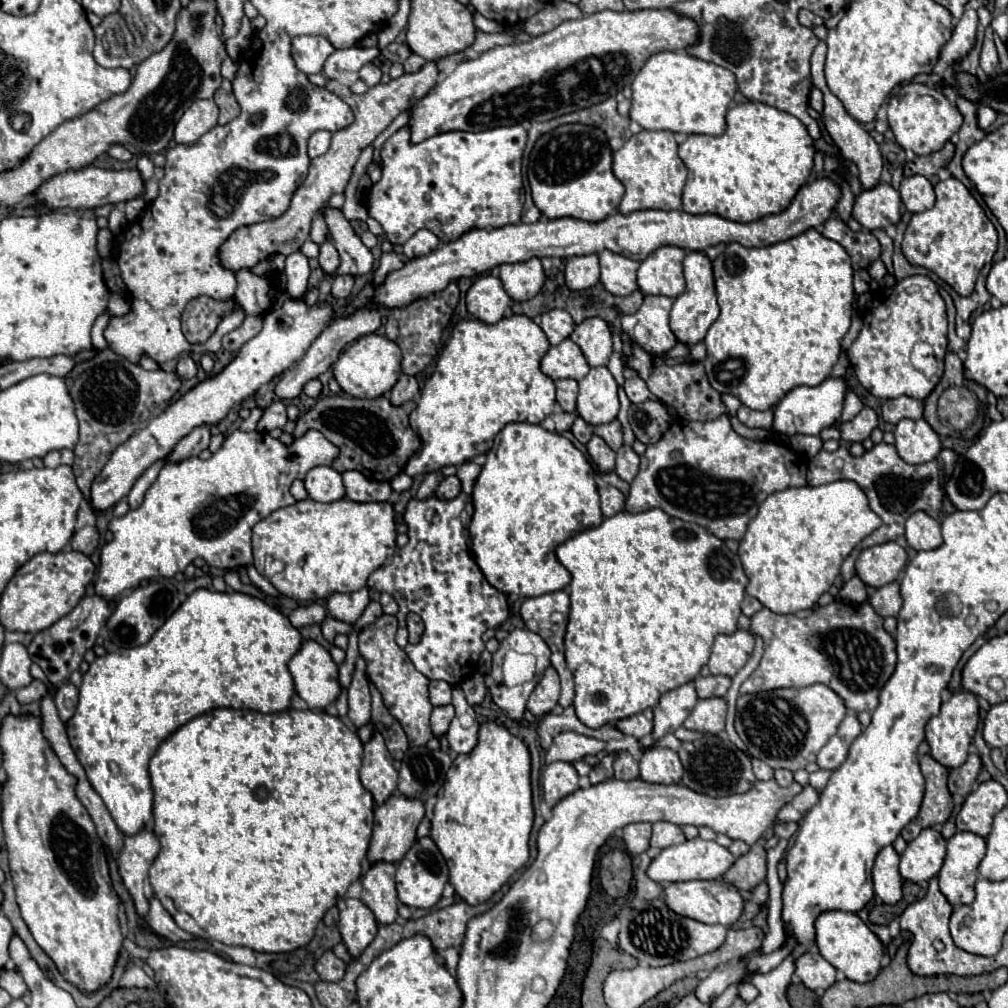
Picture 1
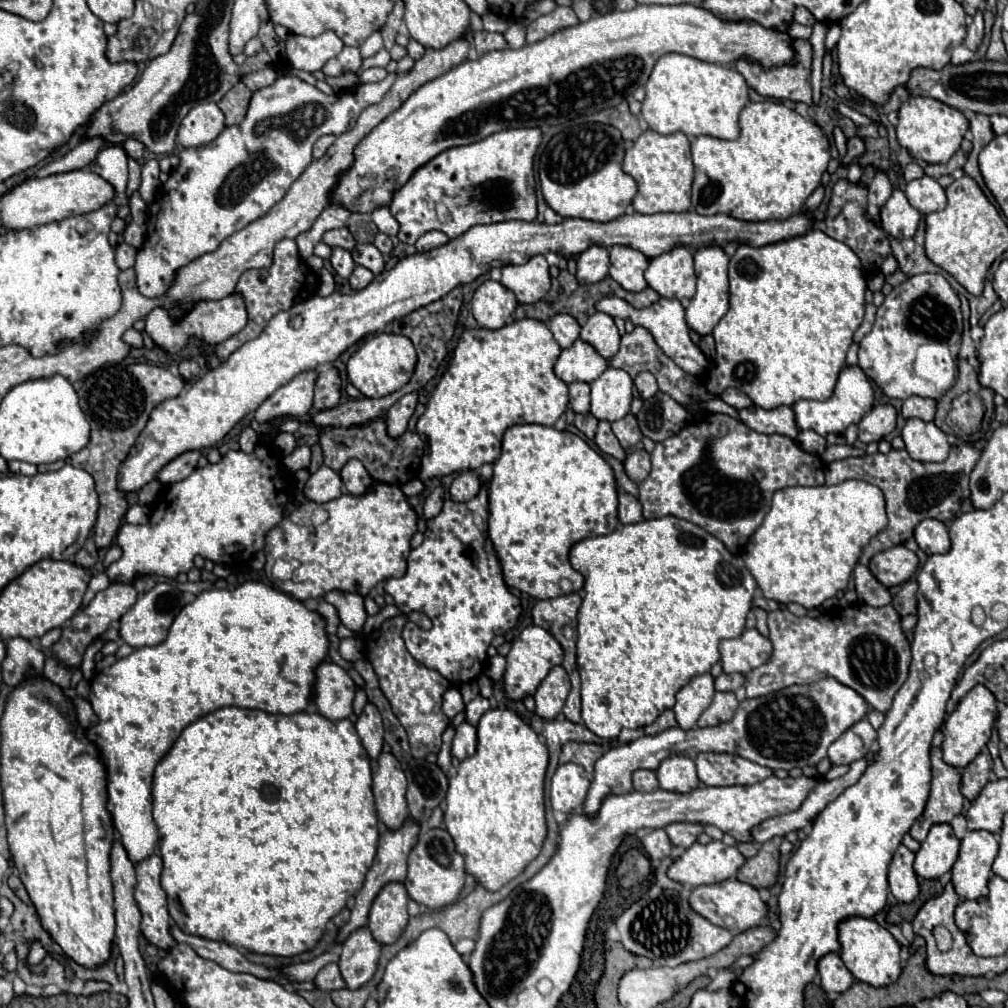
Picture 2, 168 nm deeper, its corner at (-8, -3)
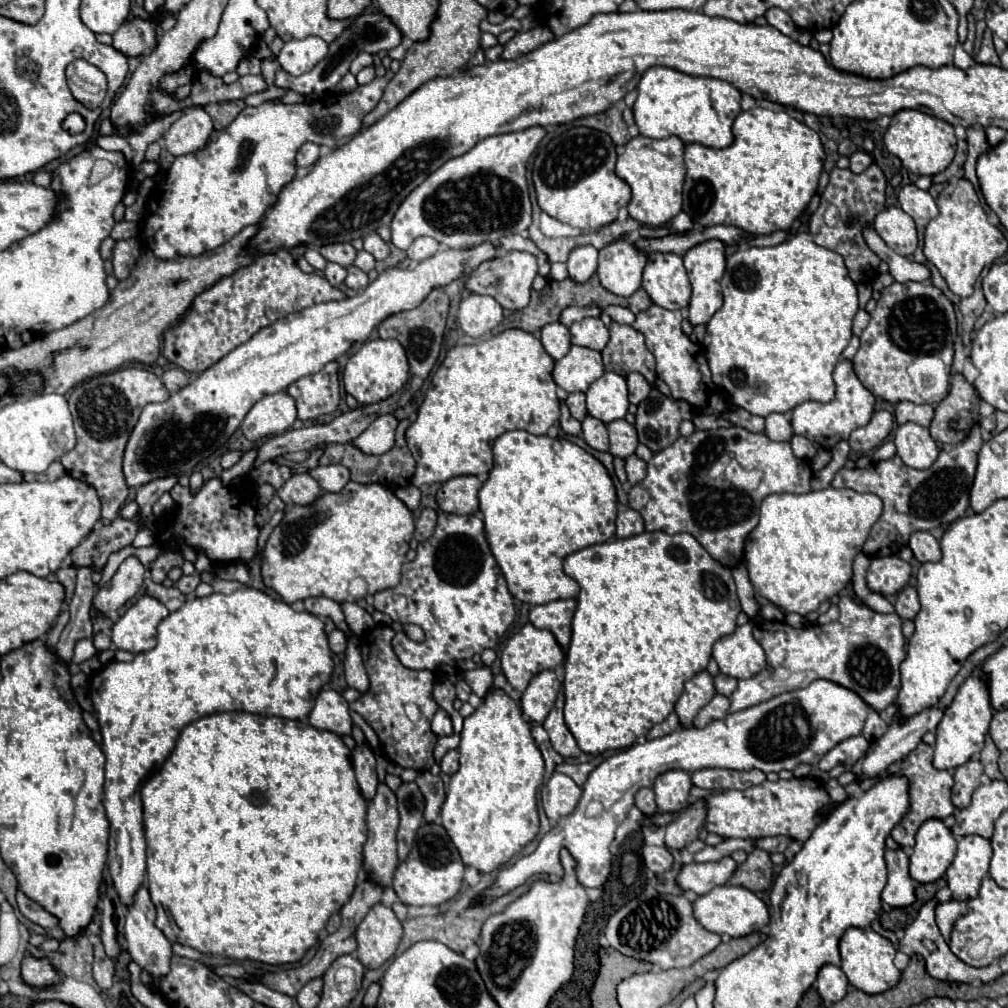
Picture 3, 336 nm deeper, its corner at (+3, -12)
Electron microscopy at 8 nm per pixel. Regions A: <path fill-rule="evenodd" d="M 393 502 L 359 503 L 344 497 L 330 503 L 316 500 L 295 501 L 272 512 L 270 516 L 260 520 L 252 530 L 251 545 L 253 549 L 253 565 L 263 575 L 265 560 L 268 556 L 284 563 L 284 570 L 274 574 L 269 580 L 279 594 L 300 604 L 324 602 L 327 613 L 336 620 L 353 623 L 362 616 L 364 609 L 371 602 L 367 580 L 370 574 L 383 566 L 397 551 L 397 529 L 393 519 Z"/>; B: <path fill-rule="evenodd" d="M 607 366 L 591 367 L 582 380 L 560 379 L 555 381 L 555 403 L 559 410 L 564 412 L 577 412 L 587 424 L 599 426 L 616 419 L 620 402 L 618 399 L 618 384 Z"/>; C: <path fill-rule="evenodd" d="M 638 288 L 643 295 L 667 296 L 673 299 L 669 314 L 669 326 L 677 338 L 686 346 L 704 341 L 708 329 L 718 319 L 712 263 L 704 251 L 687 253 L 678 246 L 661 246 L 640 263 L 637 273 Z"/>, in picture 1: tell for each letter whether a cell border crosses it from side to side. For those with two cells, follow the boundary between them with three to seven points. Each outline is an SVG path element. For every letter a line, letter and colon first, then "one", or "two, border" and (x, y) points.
A: two, border (366, 587), (356, 591), (334, 593), (325, 601)
B: two, border (578, 381), (576, 396), (575, 411)
C: two, border (687, 253), (682, 261), (684, 289), (673, 299)

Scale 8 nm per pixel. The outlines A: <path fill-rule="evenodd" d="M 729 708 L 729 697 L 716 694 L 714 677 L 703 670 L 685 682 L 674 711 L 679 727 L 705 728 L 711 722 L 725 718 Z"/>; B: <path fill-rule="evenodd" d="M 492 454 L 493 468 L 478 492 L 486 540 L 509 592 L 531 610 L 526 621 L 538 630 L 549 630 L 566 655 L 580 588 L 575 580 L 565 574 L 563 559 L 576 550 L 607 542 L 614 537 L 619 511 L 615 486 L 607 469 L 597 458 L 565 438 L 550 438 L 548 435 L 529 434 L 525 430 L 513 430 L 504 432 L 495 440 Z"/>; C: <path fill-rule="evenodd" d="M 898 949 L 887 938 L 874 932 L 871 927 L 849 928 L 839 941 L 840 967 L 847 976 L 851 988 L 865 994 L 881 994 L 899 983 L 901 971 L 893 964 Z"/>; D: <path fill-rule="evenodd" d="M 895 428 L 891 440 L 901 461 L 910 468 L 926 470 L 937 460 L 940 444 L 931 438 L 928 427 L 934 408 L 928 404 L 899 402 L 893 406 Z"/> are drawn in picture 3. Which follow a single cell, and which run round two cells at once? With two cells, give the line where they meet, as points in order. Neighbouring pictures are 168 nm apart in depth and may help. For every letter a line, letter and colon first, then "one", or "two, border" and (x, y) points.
A: two, border (716, 694), (694, 716), (692, 726)
B: two, border (575, 599), (555, 599), (546, 603), (528, 606)
C: one
D: two, border (895, 426), (900, 423), (912, 422), (927, 427)

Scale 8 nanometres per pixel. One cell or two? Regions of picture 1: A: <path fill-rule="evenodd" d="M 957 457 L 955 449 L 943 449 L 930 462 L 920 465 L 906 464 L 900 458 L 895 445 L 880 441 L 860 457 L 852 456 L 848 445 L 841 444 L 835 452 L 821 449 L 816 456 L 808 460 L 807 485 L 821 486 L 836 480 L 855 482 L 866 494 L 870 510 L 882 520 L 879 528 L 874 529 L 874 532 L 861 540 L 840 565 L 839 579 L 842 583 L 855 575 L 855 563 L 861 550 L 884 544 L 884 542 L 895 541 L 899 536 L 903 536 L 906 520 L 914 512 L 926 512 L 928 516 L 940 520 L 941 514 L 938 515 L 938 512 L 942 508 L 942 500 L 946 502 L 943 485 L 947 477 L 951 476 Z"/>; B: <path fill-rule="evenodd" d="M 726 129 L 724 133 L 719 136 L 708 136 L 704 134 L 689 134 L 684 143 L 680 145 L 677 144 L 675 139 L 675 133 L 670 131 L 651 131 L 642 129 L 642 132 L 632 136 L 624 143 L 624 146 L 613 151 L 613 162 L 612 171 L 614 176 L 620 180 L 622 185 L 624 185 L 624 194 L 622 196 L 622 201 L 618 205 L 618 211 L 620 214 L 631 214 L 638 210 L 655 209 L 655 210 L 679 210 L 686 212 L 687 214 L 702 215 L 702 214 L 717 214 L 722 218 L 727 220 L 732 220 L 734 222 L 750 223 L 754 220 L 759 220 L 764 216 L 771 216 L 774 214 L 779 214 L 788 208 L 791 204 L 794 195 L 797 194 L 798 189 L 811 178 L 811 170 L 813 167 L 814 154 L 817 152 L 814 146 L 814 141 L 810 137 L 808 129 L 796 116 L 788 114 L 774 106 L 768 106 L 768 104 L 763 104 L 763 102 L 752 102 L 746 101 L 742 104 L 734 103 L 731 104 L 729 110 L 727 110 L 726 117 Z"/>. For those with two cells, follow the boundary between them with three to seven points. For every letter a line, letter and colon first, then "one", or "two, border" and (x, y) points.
A: one
B: two, border (678, 144), (677, 155), (687, 170), (681, 194), (681, 208)

